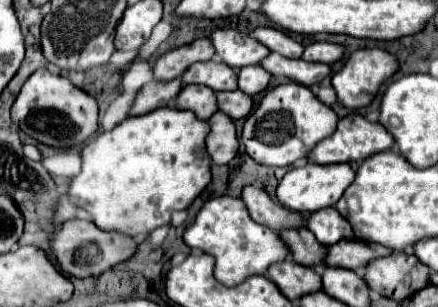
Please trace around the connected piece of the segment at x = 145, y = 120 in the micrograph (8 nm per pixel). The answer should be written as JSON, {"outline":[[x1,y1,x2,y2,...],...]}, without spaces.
{"outline":[[158,108,142,116,130,116,110,132,100,132,94,142,82,150,82,172,72,178,70,196,78,196,78,206,84,208,94,224,102,230,116,230,134,238,150,234,158,226,170,224,172,212,186,210,194,198,210,184,210,154,206,154,208,122,196,118,194,112,176,108]]}

